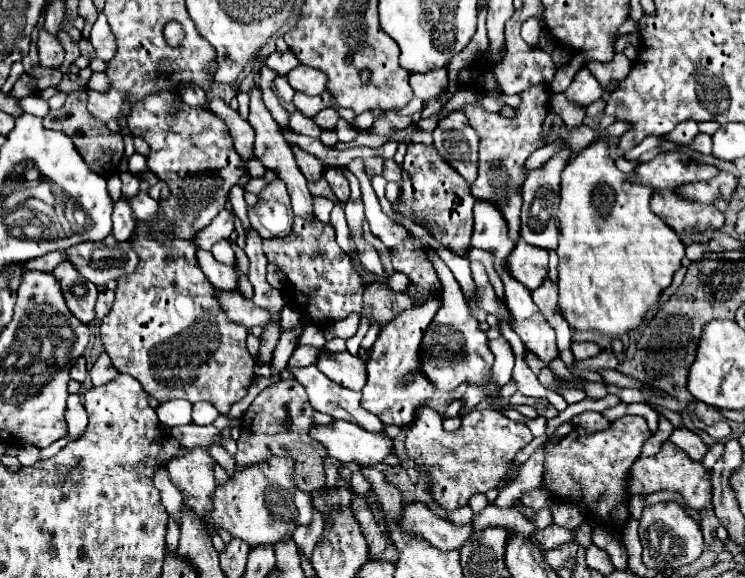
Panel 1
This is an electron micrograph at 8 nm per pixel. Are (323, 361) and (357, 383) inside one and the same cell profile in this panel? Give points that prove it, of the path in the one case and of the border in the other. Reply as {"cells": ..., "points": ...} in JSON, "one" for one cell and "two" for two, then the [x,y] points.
{"cells":"one","points":[[341,374]]}

